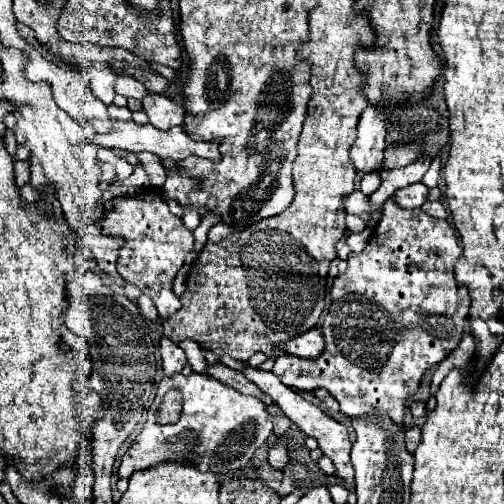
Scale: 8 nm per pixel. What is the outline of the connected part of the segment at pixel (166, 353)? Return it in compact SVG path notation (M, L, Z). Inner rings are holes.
M161 337L161 341L159 341L159 351L161 351L161 361L163 361L163 363L161 363L163 373L165 373L167 377L181 373L181 369L183 369L185 363L187 363L183 349L177 347L171 339Z

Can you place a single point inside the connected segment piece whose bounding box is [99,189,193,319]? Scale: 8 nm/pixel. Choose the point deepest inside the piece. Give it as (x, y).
(157, 242)

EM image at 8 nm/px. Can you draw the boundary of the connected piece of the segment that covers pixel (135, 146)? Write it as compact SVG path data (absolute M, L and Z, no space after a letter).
M111 119L111 133L95 133L91 139L91 143L99 145L99 147L107 147L107 149L123 149L123 151L131 151L131 153L139 153L139 151L149 151L159 155L161 159L185 159L189 155L195 157L203 157L203 159L211 159L211 161L219 161L219 143L209 141L209 143L199 143L195 139L191 139L183 129L173 127L169 131L159 131L153 125L137 125L135 121L119 121L119 119Z

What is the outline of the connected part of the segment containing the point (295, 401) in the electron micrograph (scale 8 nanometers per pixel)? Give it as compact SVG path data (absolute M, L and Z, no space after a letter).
M247 367L247 369L243 371L243 375L245 375L249 381L253 381L263 393L267 393L267 395L279 405L279 409L281 409L305 435L317 439L317 447L321 449L321 453L333 461L333 465L335 465L335 475L337 475L337 477L345 479L345 481L351 483L351 485L355 483L353 467L351 467L351 461L349 461L351 439L349 439L349 431L347 431L347 427L345 427L343 423L331 419L331 417L329 417L325 411L321 411L317 405L305 401L299 393L295 393L293 389L289 389L287 385L283 385L283 383L279 381L279 377L275 377L271 371L261 371L261 369L255 369L255 367Z

